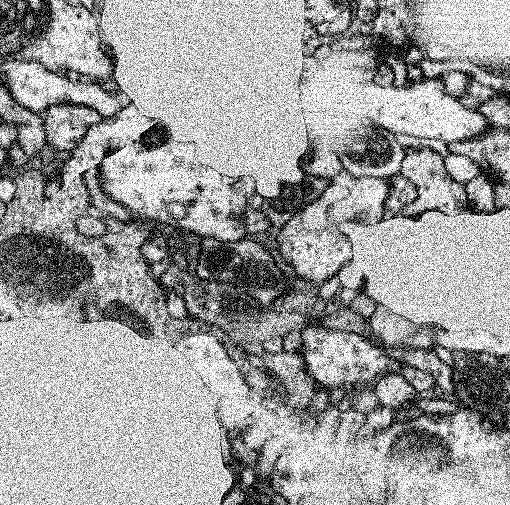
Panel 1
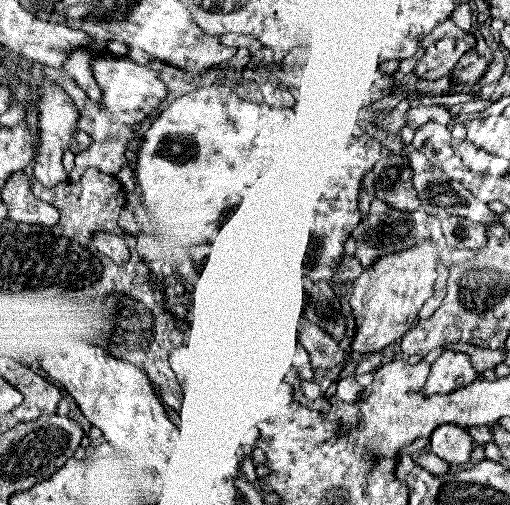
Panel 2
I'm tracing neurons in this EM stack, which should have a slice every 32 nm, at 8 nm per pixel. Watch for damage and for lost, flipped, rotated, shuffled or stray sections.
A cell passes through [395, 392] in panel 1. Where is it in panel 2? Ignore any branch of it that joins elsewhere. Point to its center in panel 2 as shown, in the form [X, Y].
[448, 441]

